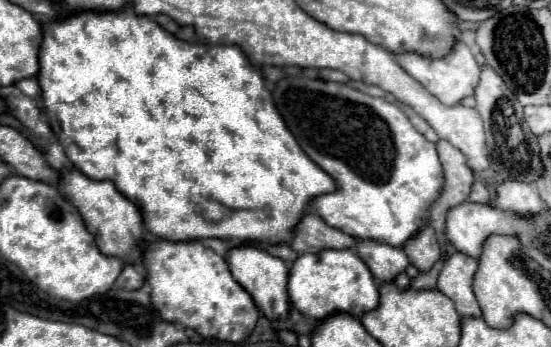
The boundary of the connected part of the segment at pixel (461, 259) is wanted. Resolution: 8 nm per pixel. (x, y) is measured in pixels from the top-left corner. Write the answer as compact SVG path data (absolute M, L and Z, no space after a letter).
M454 252L444 260L444 266L438 274L436 288L444 292L456 306L460 316L480 316L476 296L472 292L472 276L478 268L478 262L462 252Z

